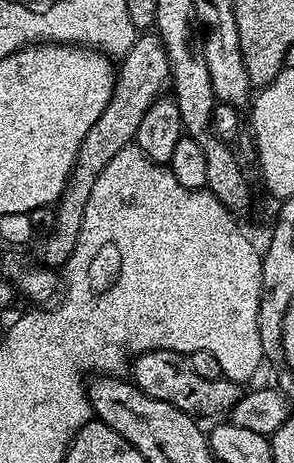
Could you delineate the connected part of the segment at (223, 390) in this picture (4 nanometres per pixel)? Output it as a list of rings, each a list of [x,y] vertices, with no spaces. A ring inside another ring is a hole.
[[[148,350],[136,355],[131,362],[132,370],[131,381],[143,393],[147,396],[155,396],[155,400],[163,400],[198,420],[213,417],[216,419],[218,416],[228,415],[243,393],[238,383],[224,376],[215,380],[203,380],[203,376],[198,376],[191,369],[186,355],[176,354],[170,350]],[[216,414],[221,415],[216,416]]]

